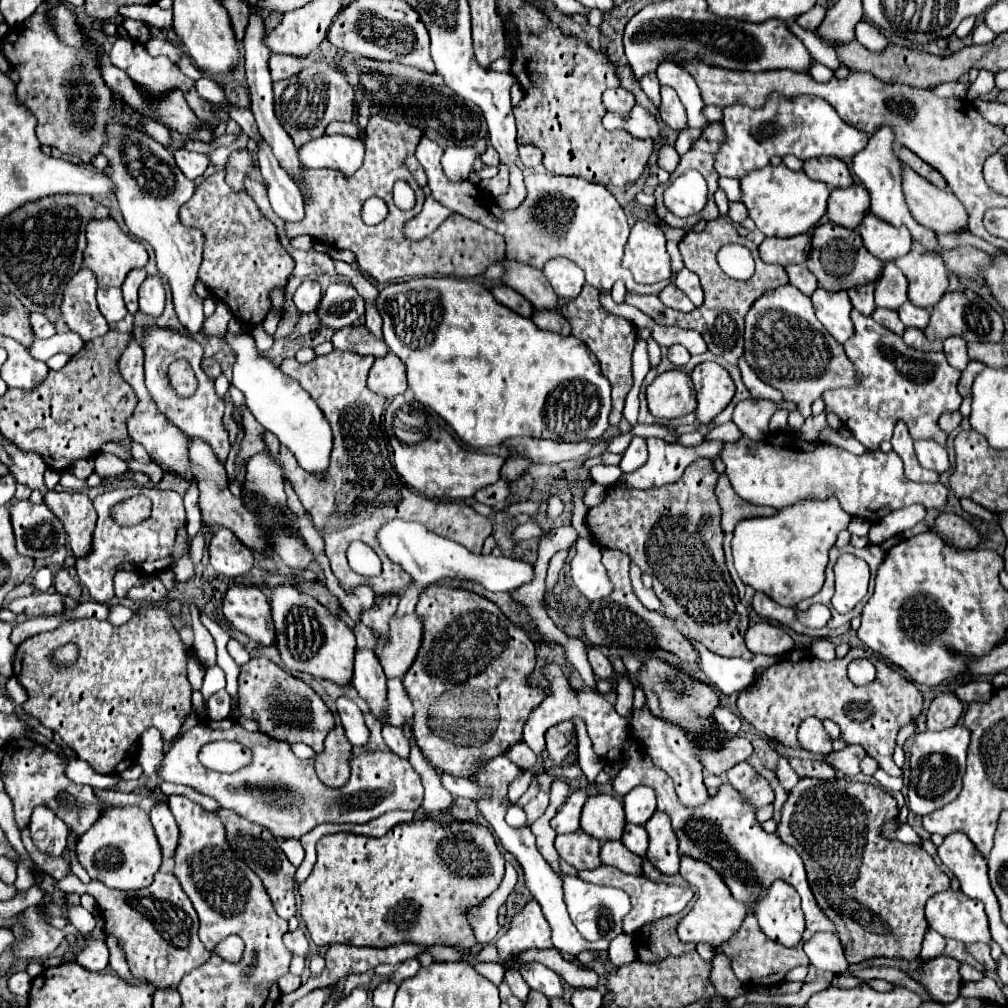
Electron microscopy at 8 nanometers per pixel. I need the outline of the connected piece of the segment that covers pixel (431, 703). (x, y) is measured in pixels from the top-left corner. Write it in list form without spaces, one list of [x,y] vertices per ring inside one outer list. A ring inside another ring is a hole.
[[[436,584],[426,588],[418,600],[416,614],[424,624],[422,644],[416,660],[402,678],[414,706],[414,736],[432,766],[452,776],[470,778],[478,764],[504,754],[510,744],[522,740],[522,726],[530,710],[546,698],[546,690],[540,684],[530,682],[536,668],[536,646],[522,628],[514,626],[498,610],[496,604],[462,588],[454,590]],[[488,720],[498,722],[498,726],[486,726]]]

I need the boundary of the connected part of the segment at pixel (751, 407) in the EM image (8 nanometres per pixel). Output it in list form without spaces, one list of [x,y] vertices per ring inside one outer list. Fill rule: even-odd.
[[[754,398],[742,400],[734,408],[732,422],[750,440],[764,440],[768,434],[768,420],[778,408],[786,408],[786,406],[784,404],[778,406],[770,400],[754,400]]]

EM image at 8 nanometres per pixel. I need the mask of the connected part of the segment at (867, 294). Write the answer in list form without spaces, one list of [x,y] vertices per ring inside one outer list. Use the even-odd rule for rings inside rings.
[[[864,284],[860,288],[850,288],[848,296],[852,300],[852,306],[862,312],[864,316],[870,316],[876,308],[874,304],[874,284]]]

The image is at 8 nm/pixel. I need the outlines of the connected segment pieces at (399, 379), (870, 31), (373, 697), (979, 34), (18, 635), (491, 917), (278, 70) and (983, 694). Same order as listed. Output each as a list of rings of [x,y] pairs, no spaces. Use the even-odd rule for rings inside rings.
[[[388,352],[384,358],[374,362],[368,374],[368,388],[376,394],[386,396],[388,400],[406,392],[406,368],[398,356]]]
[[[860,21],[860,24],[856,26],[856,40],[872,52],[884,52],[886,46],[890,44],[888,38],[876,26],[863,21]]]
[[[356,650],[352,686],[358,690],[360,698],[366,700],[372,716],[382,724],[386,724],[388,718],[386,674],[372,650]]]
[[[980,24],[980,26],[976,26],[974,30],[972,30],[972,40],[976,42],[976,44],[984,44],[990,43],[996,38],[996,34],[992,32],[992,30],[988,30],[984,24]]]
[[[40,616],[36,618],[26,619],[25,621],[16,624],[11,632],[10,641],[15,646],[18,646],[24,640],[32,637],[41,632],[47,632],[51,630],[52,619],[46,616]]]
[[[506,862],[506,876],[500,884],[500,888],[490,894],[490,898],[486,898],[480,906],[476,906],[470,914],[468,914],[468,920],[470,920],[470,926],[474,928],[474,936],[480,944],[490,944],[494,942],[494,938],[498,936],[500,932],[500,924],[498,924],[498,908],[506,902],[508,894],[514,890],[516,886],[516,880],[518,880],[518,872],[516,868]]]
[[[286,54],[270,56],[270,74],[272,80],[282,80],[298,74],[303,68],[302,59]]]
[[[974,680],[974,682],[968,682],[964,686],[958,686],[954,690],[954,694],[964,702],[964,704],[970,704],[970,702],[990,702],[990,698],[994,696],[994,688],[988,680]]]

